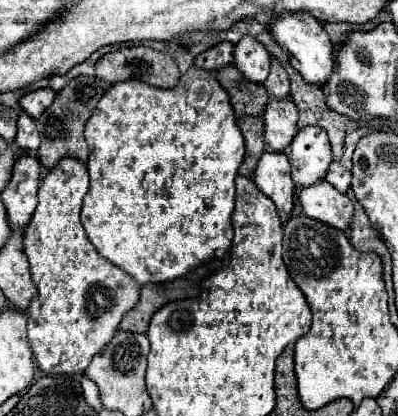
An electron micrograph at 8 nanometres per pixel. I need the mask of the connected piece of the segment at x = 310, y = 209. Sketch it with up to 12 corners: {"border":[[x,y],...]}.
{"border":[[326,180],[302,188],[304,214],[342,232],[354,206]]}

